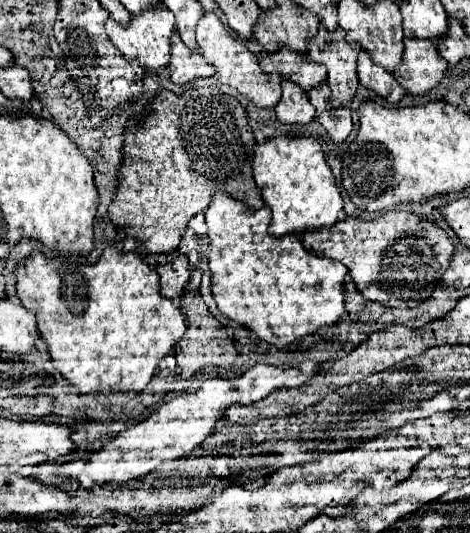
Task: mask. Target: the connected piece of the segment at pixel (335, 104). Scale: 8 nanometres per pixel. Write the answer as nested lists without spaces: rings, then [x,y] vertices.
[[[320,28],[314,42],[310,42],[310,60],[316,64],[324,64],[328,70],[328,86],[332,90],[330,104],[334,110],[350,108],[352,98],[356,96],[356,90],[360,86],[356,72],[358,52],[360,46],[348,44],[340,28],[336,32]]]

